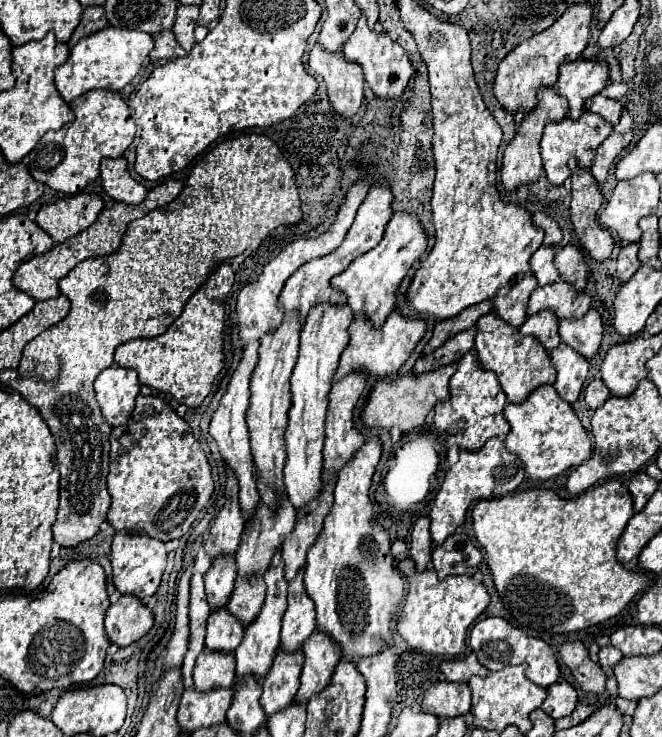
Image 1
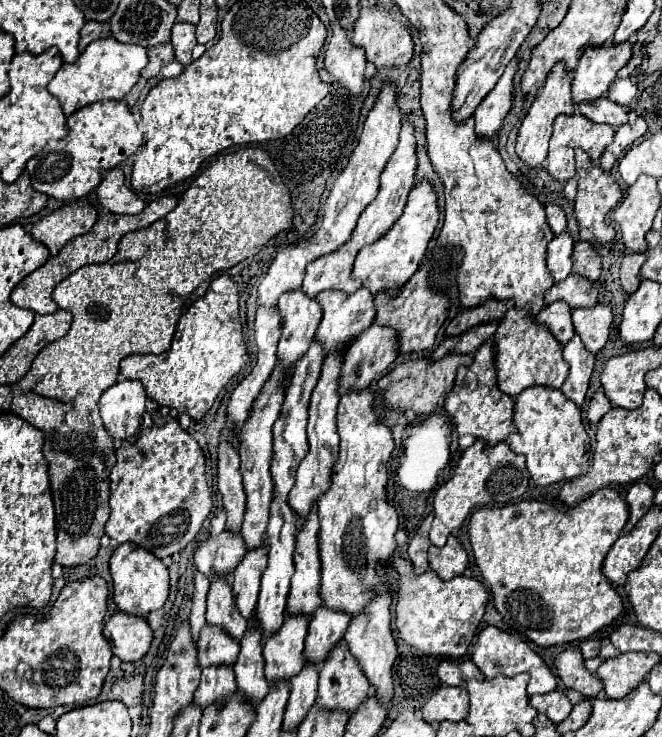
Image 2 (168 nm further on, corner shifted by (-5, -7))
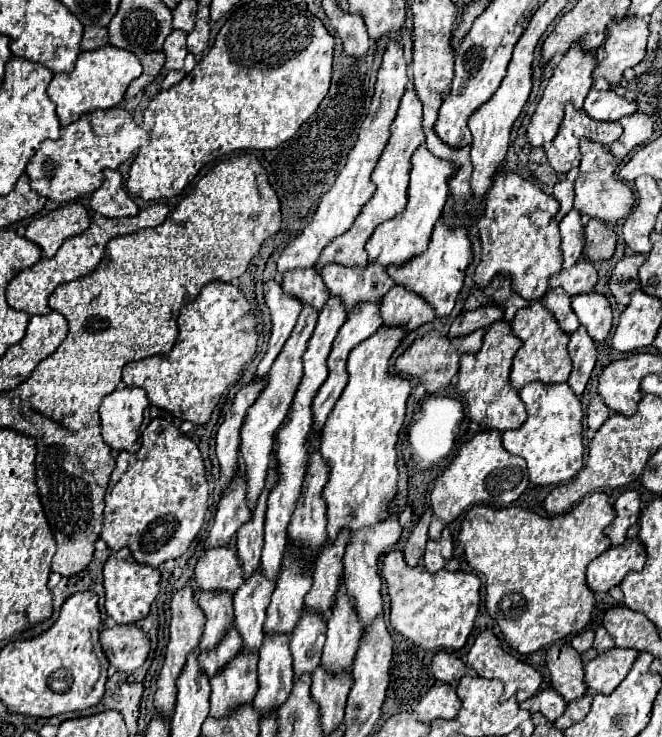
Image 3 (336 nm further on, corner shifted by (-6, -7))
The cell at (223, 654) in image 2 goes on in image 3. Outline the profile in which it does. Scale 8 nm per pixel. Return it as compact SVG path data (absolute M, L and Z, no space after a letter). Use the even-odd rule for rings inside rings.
M201 592L199 596L199 606L205 612L205 628L203 628L203 636L199 642L199 648L211 648L215 646L225 632L229 630L229 626L233 624L233 596L229 596L229 592L213 592L213 596L209 596L209 592Z

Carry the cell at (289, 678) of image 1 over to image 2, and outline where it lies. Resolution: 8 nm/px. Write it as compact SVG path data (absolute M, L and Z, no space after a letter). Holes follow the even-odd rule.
M288 616L282 628L266 640L264 660L266 660L266 680L270 684L288 682L306 664L304 640L308 634L306 616Z

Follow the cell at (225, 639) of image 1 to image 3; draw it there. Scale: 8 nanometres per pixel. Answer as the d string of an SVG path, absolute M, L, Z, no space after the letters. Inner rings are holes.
M233 546L205 550L195 566L195 580L201 590L235 592L243 584L241 560L237 560L237 550Z

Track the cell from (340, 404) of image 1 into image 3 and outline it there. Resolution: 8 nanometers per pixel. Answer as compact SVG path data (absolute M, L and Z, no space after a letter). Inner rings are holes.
M393 286L381 300L381 316L385 326L403 326L407 332L417 326L435 320L431 304L425 304L421 296L409 292L409 288Z

